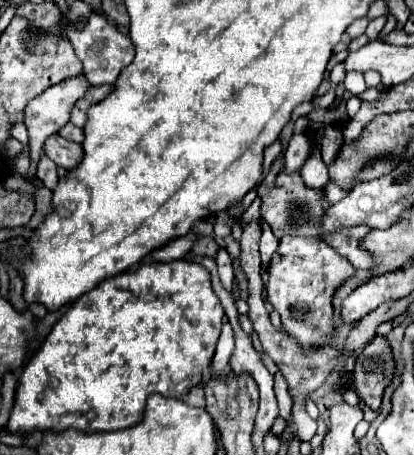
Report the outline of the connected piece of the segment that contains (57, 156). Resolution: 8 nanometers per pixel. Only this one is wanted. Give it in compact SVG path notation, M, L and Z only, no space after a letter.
M52 135L46 139L44 143L44 153L58 165L58 167L64 167L64 169L72 169L72 167L78 167L80 165L80 159L84 155L82 151L82 145L78 143L72 143L72 141L66 141L58 135Z

